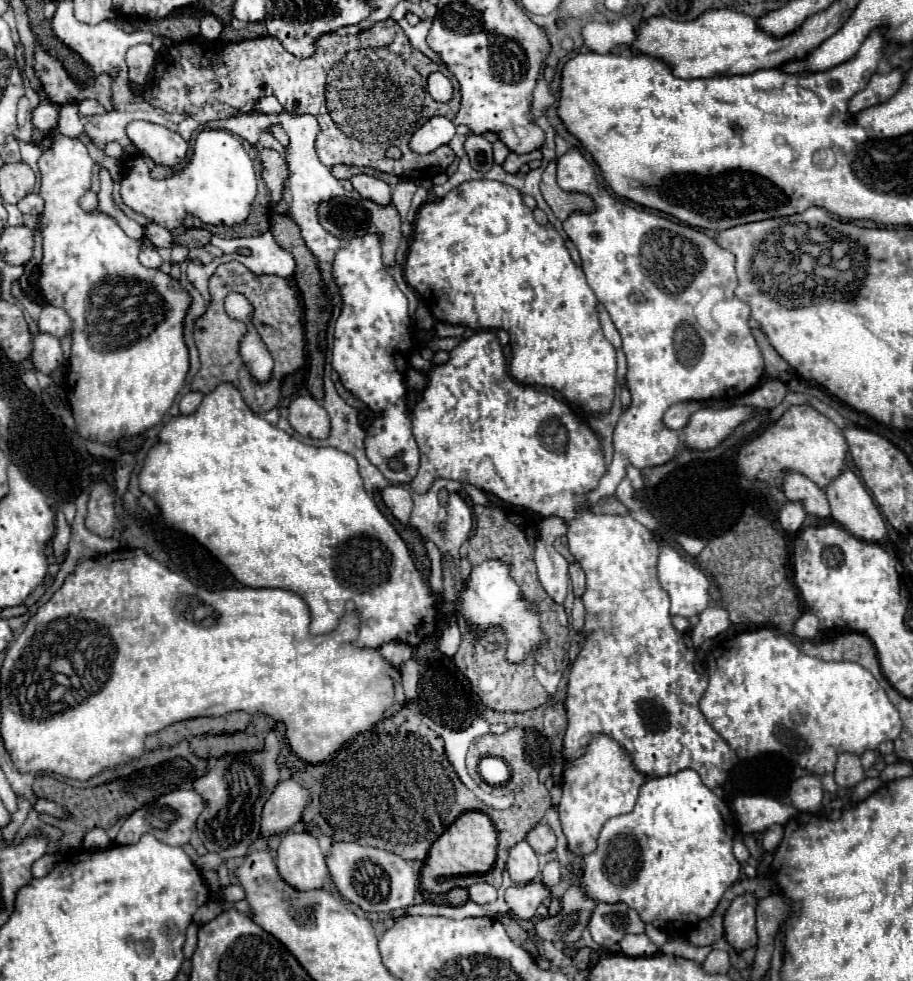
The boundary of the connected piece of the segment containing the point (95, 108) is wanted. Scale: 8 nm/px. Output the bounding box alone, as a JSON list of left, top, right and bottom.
[80,99,106,115]

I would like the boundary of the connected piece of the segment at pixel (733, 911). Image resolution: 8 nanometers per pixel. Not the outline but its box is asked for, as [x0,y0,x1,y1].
[724,895,756,951]

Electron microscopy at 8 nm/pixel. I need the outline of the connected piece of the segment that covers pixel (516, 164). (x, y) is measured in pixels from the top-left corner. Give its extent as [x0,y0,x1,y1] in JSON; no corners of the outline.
[502,149,543,173]

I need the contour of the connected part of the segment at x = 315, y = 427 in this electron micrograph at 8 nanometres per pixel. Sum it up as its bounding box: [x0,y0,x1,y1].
[288,395,330,439]

